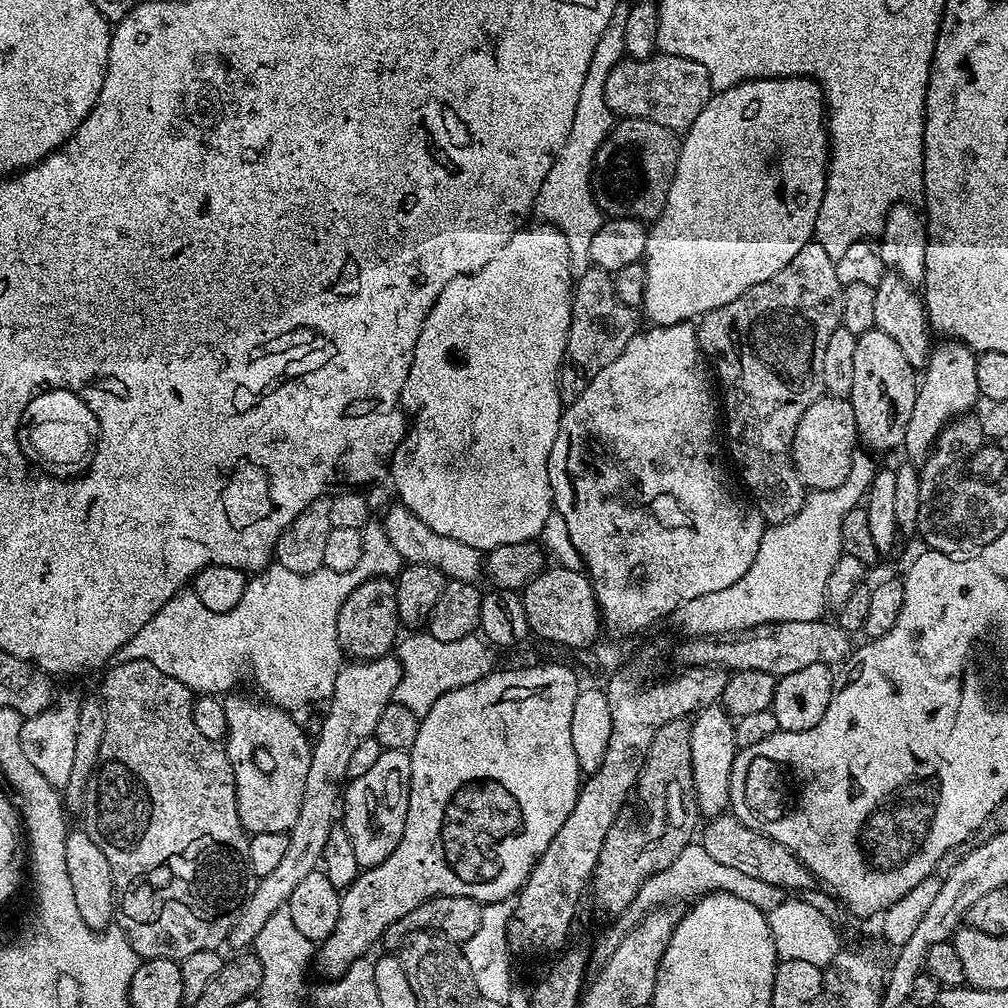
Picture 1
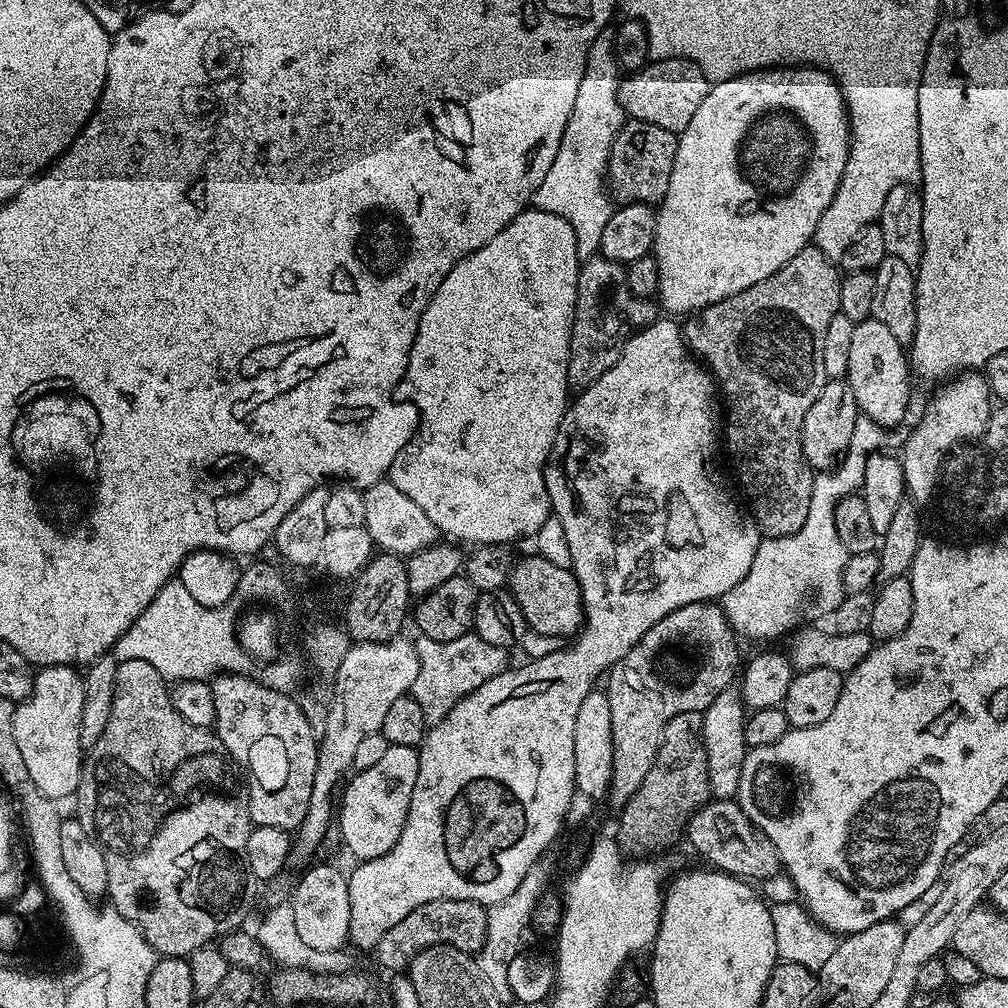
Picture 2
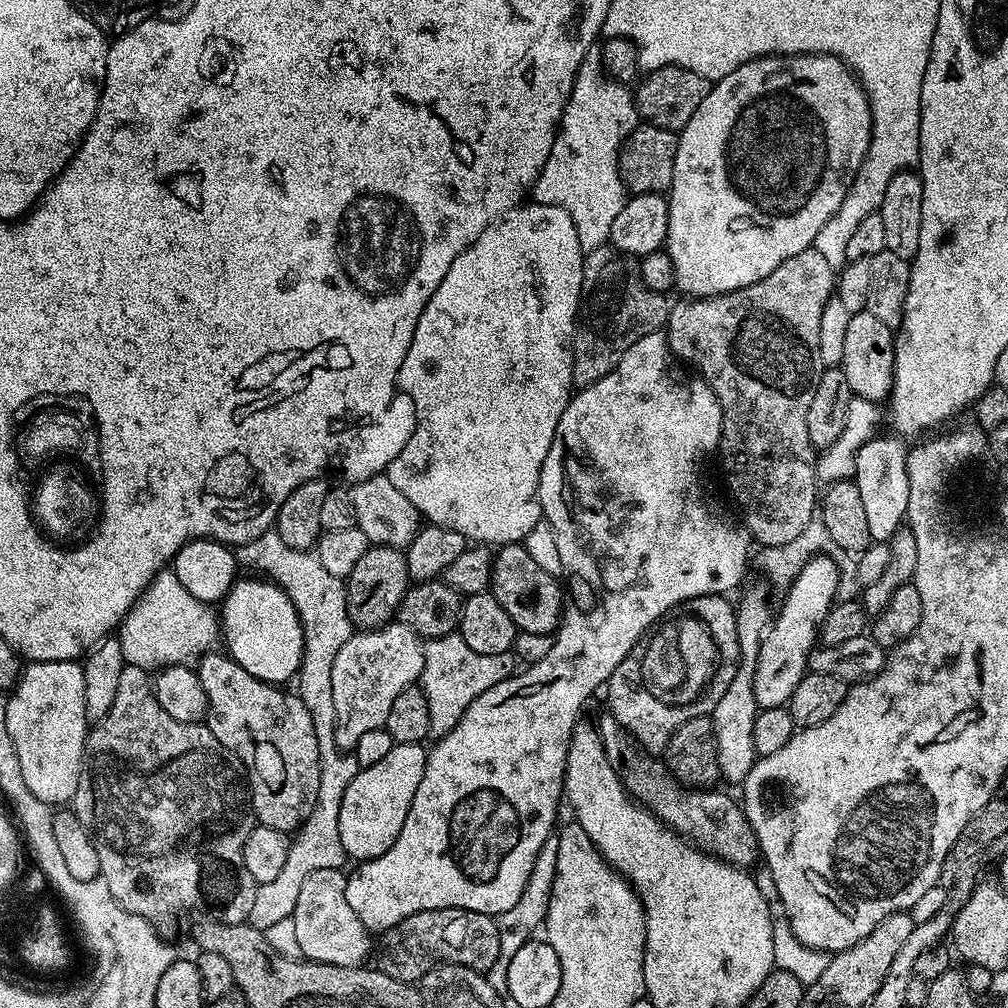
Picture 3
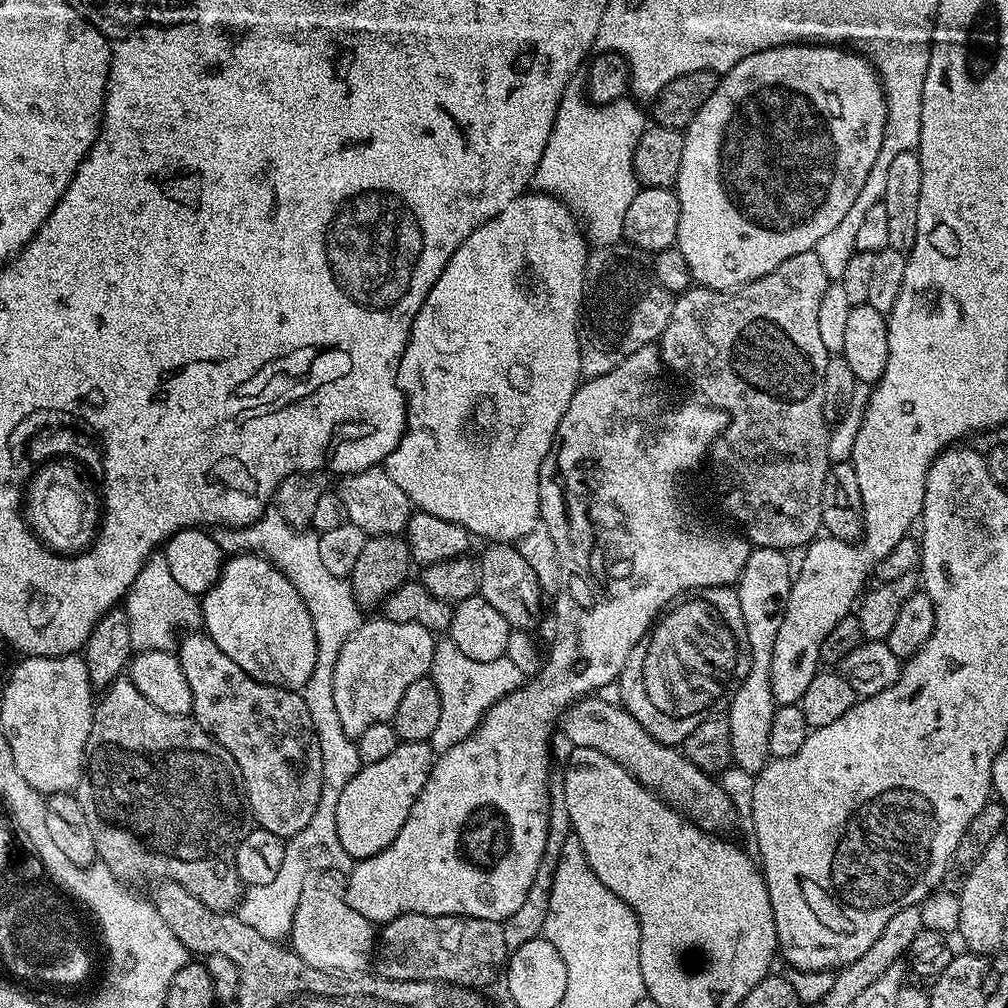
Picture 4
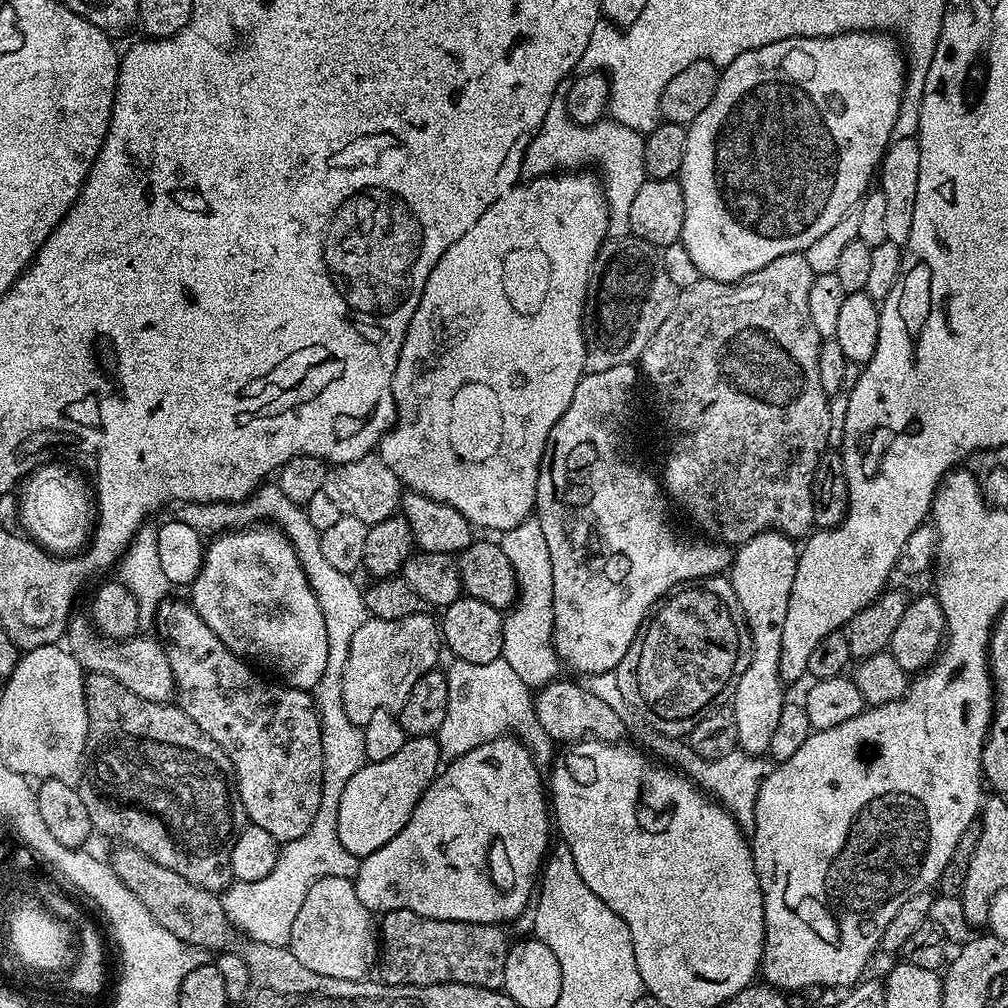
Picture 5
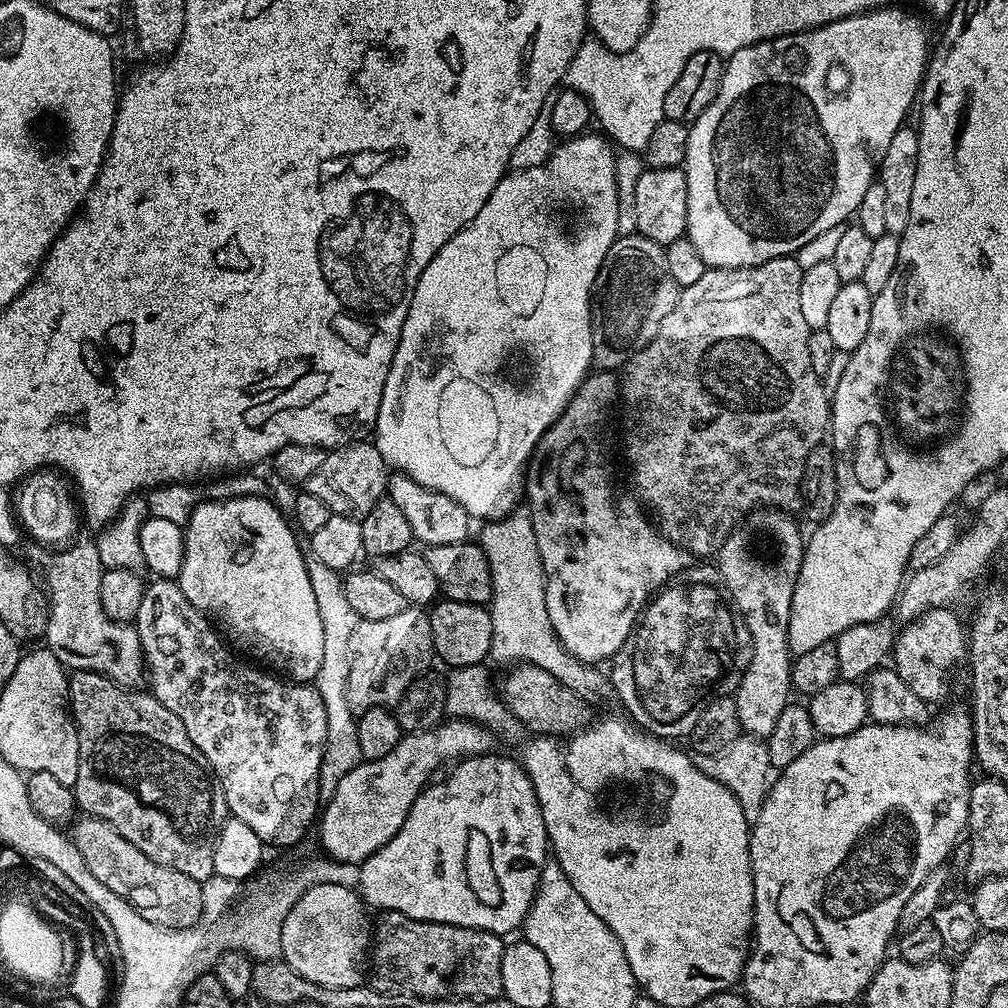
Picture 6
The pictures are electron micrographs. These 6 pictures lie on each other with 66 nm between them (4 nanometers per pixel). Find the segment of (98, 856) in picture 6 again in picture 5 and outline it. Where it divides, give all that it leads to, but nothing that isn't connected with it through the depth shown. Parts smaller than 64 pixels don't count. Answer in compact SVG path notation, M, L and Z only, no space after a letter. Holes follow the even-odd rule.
M117 848L120 849L110 857L114 874L118 874L121 882L140 899L146 910L150 910L150 914L158 923L166 926L170 934L174 934L174 938L178 938L183 944L192 945L193 948L211 950L216 954L235 945L232 943L238 937L238 932L228 920L221 904L221 897L217 893L207 892L194 882L186 882L182 874L174 874L174 870L154 862L152 857L137 848Z

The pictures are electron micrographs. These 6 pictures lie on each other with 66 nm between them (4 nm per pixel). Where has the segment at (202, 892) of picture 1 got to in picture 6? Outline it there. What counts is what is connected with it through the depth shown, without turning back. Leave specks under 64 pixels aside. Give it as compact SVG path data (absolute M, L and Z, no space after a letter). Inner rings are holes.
M76 670L68 677L68 697L70 699L70 711L76 721L76 729L80 731L80 765L78 766L78 778L74 785L77 805L85 813L98 816L114 825L121 834L138 846L147 856L154 858L159 864L170 866L182 874L198 881L204 881L215 873L214 868L214 833L218 828L216 812L212 807L218 804L218 780L210 767L210 760L205 753L198 750L186 732L186 726L182 726L182 718L174 714L162 702L158 702L155 696L144 690L123 688L116 684L109 676L103 676L100 672L86 672Z

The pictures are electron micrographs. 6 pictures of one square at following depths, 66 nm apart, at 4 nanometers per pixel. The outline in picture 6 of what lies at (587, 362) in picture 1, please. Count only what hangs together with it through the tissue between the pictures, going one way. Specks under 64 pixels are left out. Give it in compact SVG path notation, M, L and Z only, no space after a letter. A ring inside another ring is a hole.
M639 234L617 235L616 241L610 246L592 298L592 358L597 369L623 369L628 360L634 358L634 354L638 354L652 341L666 314L674 310L674 302L678 302L681 288L678 282L674 282L674 274L670 274L664 249L665 245Z

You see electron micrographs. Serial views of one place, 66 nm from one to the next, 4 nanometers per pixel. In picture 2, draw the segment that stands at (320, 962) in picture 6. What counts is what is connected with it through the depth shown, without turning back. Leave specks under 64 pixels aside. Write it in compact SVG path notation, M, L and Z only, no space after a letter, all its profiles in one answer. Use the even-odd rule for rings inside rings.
M315 864L308 866L313 868L308 868L301 874L300 881L292 892L290 910L294 914L299 937L319 954L325 954L336 952L343 944L349 943L350 890L344 872L340 873L332 864Z

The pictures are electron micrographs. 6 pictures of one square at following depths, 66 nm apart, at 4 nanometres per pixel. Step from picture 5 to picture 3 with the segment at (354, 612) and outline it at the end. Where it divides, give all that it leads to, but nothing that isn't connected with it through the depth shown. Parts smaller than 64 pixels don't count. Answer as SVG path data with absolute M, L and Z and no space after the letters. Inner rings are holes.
M269 530L263 532L258 538L239 545L235 549L237 565L249 564L252 568L261 568L263 575L271 579L273 584L279 586L294 602L294 610L298 610L298 618L304 630L304 657L300 663L300 671L294 680L294 688L300 701L310 710L310 722L314 722L314 734L318 734L318 750L320 751L320 776L319 794L316 806L310 818L302 823L297 834L293 837L290 850L287 852L286 863L282 866L281 873L274 878L274 882L259 884L256 887L253 909L249 916L249 923L265 933L270 946L278 950L284 957L301 959L301 946L295 935L294 920L291 918L294 906L297 905L299 891L306 878L316 869L343 869L344 862L348 860L345 847L338 829L338 817L341 814L342 797L350 782L359 774L361 766L356 761L355 755L342 754L334 738L334 690L330 690L330 674L334 670L334 658L338 658L338 650L352 636L354 625L348 613L348 585L343 579L328 573L326 566L322 566L322 558L318 558L315 551L294 550L294 546L286 546L282 538Z

